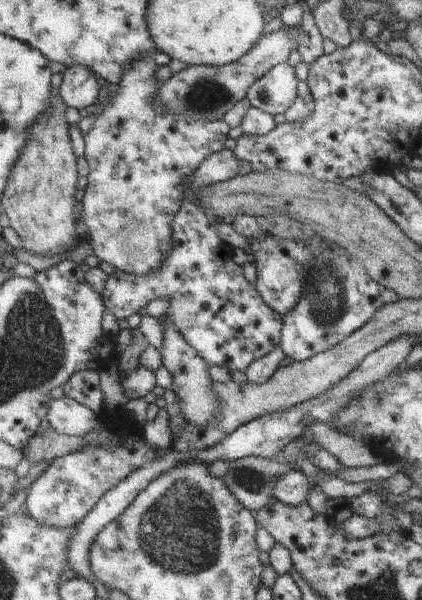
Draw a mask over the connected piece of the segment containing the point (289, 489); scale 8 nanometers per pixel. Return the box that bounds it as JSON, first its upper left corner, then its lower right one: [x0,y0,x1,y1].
[273,470,310,507]

